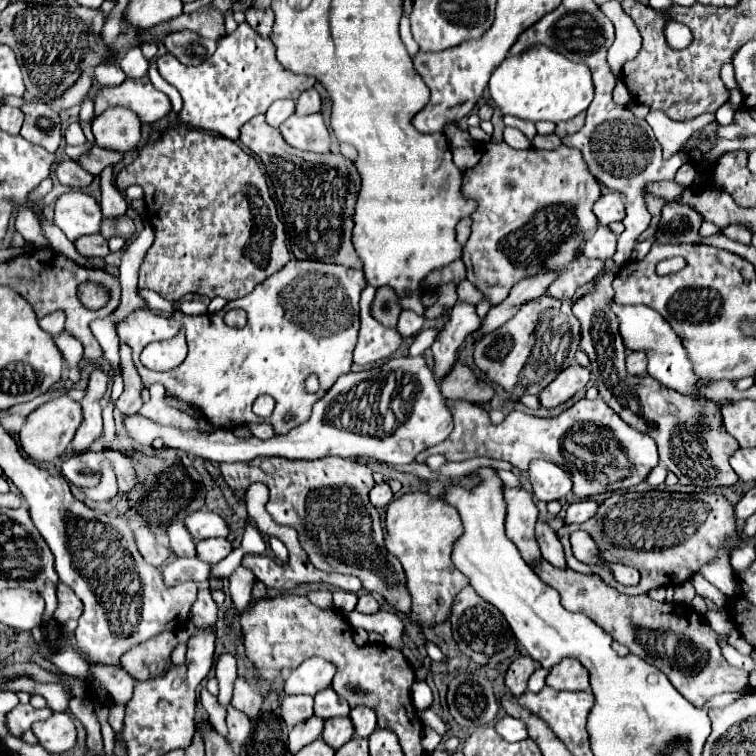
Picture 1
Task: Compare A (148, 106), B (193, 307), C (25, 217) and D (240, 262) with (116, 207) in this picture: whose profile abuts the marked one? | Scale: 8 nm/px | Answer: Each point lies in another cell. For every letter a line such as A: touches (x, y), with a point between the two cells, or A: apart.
A: apart
B: apart
C: apart
D: touches (116, 186)

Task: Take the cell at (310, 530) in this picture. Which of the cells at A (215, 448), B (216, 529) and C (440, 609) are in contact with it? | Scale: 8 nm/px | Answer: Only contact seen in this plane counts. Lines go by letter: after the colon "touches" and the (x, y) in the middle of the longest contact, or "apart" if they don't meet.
A: touches (287, 458)
B: apart
C: touches (402, 567)

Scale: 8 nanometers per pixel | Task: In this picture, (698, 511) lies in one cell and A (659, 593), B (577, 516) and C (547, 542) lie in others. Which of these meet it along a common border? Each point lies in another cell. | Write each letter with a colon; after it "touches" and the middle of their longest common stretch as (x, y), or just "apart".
A: touches (660, 586)
B: touches (586, 520)
C: touches (563, 549)

